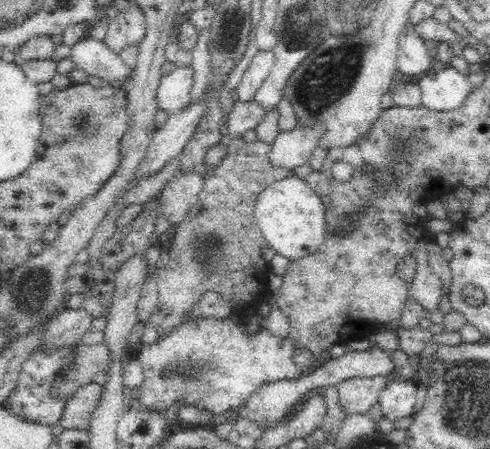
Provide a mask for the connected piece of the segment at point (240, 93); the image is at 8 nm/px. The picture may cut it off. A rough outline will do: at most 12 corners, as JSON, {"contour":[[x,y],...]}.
{"contour":[[258,50],[251,60],[235,99],[246,103],[266,81],[273,53]]}

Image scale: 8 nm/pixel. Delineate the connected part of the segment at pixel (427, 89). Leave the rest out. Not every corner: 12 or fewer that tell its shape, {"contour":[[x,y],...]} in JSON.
{"contour":[[451,66],[418,80],[423,106],[459,108],[474,90]]}

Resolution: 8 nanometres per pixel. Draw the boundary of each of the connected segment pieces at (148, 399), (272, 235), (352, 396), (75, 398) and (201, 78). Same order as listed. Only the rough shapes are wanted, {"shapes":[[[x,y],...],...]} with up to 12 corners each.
{"shapes":[[[230,316],[141,343],[138,399],[240,408],[295,379],[294,341]],[[293,175],[264,187],[255,221],[293,261],[322,246],[322,197]],[[388,375],[352,377],[335,387],[346,415],[370,413]],[[82,385],[66,400],[59,424],[87,430],[102,386]],[[209,29],[199,32],[191,51],[194,83],[190,105],[201,102],[209,84]]]}

